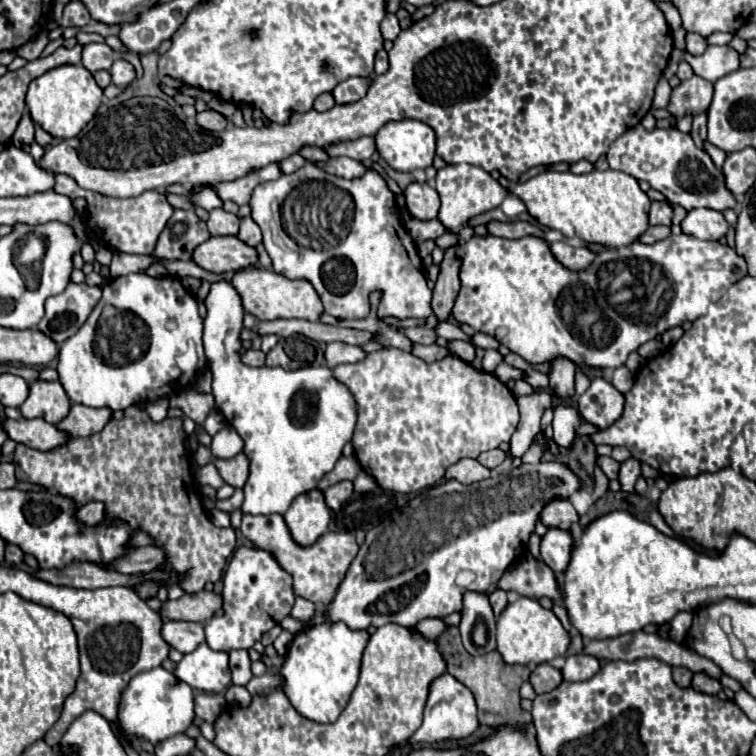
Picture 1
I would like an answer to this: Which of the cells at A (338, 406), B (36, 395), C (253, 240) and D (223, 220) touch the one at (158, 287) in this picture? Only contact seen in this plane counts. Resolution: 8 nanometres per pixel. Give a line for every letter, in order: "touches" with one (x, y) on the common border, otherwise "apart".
A: touches (202, 344)
B: touches (65, 391)
C: apart
D: apart

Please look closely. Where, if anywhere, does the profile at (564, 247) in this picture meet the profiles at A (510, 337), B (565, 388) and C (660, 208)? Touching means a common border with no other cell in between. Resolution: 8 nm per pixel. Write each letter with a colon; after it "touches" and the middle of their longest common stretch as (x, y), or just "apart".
A: touches (568, 267)
B: apart
C: apart

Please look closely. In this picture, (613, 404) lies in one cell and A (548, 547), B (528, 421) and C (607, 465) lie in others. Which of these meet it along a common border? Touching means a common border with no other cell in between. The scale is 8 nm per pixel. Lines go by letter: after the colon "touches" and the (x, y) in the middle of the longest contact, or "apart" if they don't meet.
A: apart
B: apart
C: apart

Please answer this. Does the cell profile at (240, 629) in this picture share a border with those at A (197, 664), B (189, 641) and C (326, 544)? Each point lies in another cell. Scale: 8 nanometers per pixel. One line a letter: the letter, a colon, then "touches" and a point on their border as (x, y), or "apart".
A: touches (216, 649)
B: touches (204, 632)
C: touches (279, 565)

